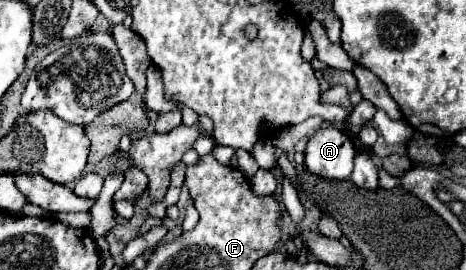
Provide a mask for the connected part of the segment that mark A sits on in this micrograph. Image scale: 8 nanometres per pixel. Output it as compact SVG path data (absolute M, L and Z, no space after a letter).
M328 126L314 132L314 136L308 140L304 166L316 176L344 180L352 174L354 156L356 150L348 136L342 130Z

